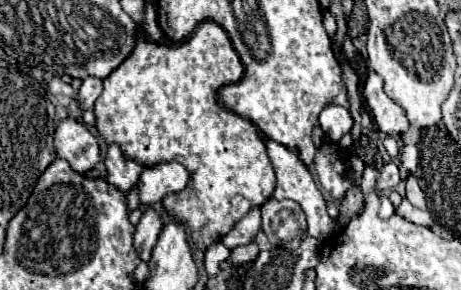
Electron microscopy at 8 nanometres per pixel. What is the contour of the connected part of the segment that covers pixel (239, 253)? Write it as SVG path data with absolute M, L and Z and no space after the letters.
M260 233L260 235L256 237L256 241L252 241L250 245L244 245L244 247L238 247L238 249L232 249L228 261L230 261L232 265L250 263L250 261L254 261L254 259L258 257L258 253L260 253L262 249L270 249L270 243L268 243L268 239L266 239L264 233Z

